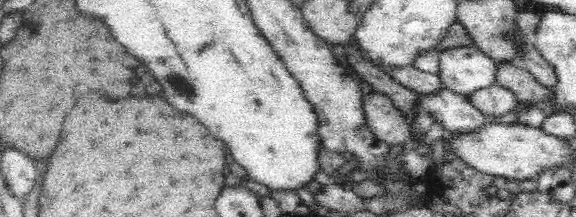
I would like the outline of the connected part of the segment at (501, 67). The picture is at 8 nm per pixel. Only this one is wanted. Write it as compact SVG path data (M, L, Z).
M520 58L514 63L498 63L497 66L495 83L512 90L520 103L532 104L537 101L552 101L555 98L555 89L538 83Z

